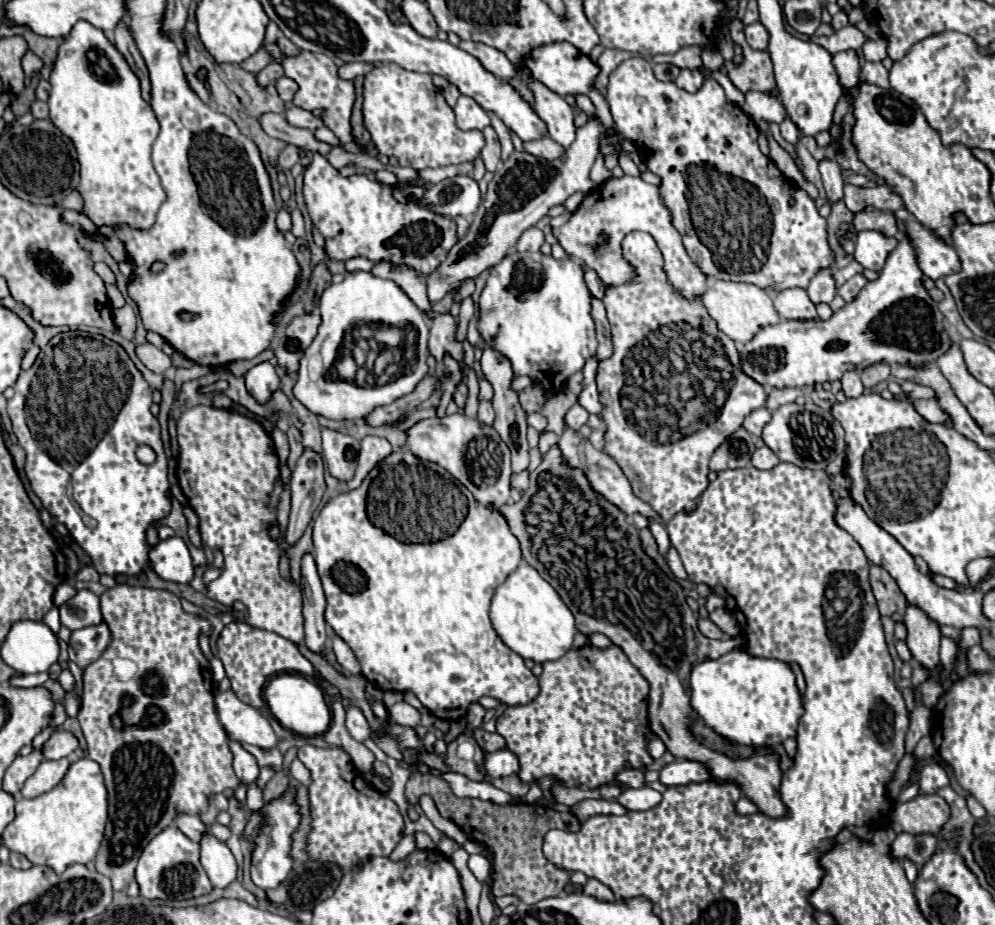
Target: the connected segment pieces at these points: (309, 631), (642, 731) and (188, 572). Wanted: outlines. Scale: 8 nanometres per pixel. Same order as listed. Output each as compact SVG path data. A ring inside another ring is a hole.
M304 553L302 557L302 575L300 575L300 589L302 589L302 615L304 615L304 643L310 651L324 655L326 651L326 621L324 621L324 591L316 571L316 563L312 553Z
M586 645L578 651L568 651L556 661L546 661L540 675L540 693L528 705L508 707L496 723L498 733L506 739L506 747L520 761L520 779L538 781L544 775L558 777L568 787L594 789L612 783L622 767L648 767L652 757L646 753L648 733L648 681L628 661L624 651L616 645L610 649L596 649Z
M170 537L152 547L148 563L166 581L190 583L194 577L192 555L182 537Z

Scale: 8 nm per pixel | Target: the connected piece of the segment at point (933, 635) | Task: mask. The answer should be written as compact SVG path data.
M918 607L906 609L904 623L908 629L906 645L912 653L912 659L918 665L924 665L924 669L936 669L936 665L940 663L940 627L934 621L930 621L928 615Z

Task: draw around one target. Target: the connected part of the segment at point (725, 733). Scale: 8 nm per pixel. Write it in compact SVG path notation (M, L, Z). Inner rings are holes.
M732 651L718 659L704 659L700 661L690 675L690 705L698 713L704 723L716 731L722 739L738 745L750 747L770 747L786 741L788 737L796 737L796 727L800 721L802 695L796 685L796 675L788 663L778 659L764 659L752 657L748 651Z

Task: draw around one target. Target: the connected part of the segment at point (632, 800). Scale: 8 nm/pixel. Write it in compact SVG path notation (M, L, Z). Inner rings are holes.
M644 785L640 789L626 789L620 793L620 797L616 799L622 807L626 807L628 811L646 811L652 809L660 803L662 795L658 791L654 791L652 787Z

